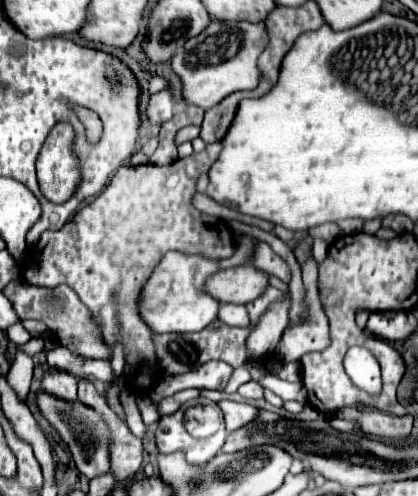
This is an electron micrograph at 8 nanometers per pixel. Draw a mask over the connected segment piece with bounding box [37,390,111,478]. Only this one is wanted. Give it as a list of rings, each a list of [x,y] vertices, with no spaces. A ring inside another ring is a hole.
[[[45,390],[37,392],[37,408],[41,416],[51,424],[51,428],[59,434],[59,438],[69,446],[73,462],[81,474],[85,474],[87,478],[95,478],[97,474],[103,474],[111,468],[111,462],[109,462],[111,434],[109,434],[109,426],[105,424],[105,420],[97,410],[81,404],[79,400],[69,402],[69,400],[57,398]]]

